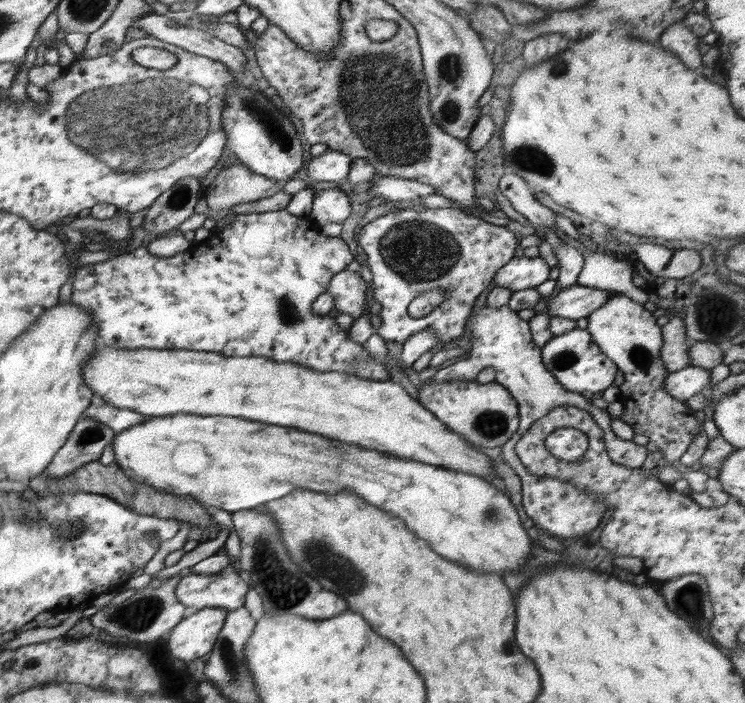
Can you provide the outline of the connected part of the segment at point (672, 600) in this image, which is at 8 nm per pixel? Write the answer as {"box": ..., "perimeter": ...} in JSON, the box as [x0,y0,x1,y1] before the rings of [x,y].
{"box":[662,573,713,642],"perimeter":[[[684,573],[672,581],[666,581],[662,586],[662,597],[692,629],[712,642],[710,627],[713,604],[709,599],[707,581],[702,574]]]}

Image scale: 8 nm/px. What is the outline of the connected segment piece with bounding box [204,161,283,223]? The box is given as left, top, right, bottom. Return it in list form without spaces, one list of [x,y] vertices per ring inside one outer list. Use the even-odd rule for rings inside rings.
[[[237,162],[224,170],[213,173],[205,184],[210,220],[222,220],[236,204],[254,202],[282,191],[283,183],[270,180],[252,172],[246,165]]]

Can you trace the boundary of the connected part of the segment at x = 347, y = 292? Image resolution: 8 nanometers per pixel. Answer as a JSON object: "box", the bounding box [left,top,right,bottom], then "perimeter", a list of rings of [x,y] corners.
{"box":[328,269,367,320],"perimeter":[[[344,269],[334,274],[328,283],[328,292],[340,312],[350,314],[354,320],[366,310],[367,284],[358,271]]]}

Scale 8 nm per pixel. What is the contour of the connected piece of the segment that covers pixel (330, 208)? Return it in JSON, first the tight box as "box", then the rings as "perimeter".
{"box":[311,188,351,225],"perimeter":[[[338,188],[323,189],[313,195],[311,216],[317,225],[341,223],[350,216],[351,204],[348,195]]]}

